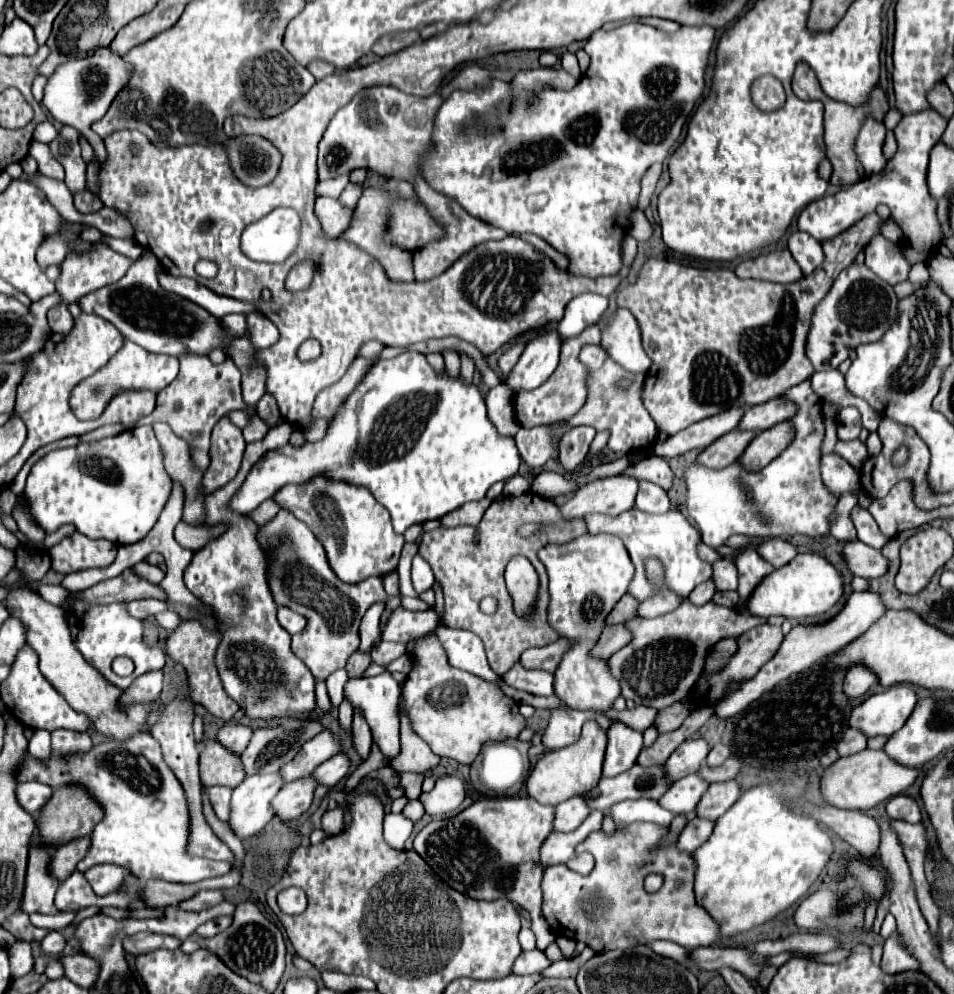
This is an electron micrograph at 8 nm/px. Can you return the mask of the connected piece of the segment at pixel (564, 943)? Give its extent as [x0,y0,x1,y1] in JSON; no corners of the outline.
[556,936,576,960]

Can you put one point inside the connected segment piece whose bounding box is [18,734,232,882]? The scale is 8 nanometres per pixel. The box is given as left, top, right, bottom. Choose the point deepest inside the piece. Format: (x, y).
(146, 828)

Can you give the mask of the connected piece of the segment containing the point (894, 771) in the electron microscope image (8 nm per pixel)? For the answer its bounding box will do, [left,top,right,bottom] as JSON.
[822,748,920,810]

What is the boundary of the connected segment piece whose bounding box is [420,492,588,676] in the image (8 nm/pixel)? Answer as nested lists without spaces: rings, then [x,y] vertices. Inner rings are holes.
[[[524,492],[520,496],[504,496],[502,500],[492,502],[476,530],[472,526],[456,526],[456,528],[440,526],[422,536],[420,552],[426,558],[426,562],[432,566],[436,580],[442,584],[444,624],[448,628],[474,632],[484,642],[490,668],[502,676],[508,668],[512,668],[512,664],[516,664],[516,660],[526,648],[548,646],[550,642],[558,640],[558,634],[546,622],[548,578],[542,562],[538,560],[538,550],[544,548],[546,544],[566,544],[578,536],[588,534],[588,528],[582,518],[568,520],[568,522],[562,520],[554,500],[542,498],[534,492]],[[524,522],[546,522],[550,526],[534,534],[532,538],[524,540],[514,532],[514,526],[520,526]],[[476,530],[480,532],[480,544],[472,544]],[[514,554],[526,556],[534,564],[540,580],[536,604],[528,616],[518,616],[514,612],[514,600],[504,584],[504,568]],[[486,596],[498,600],[498,610],[494,614],[482,614],[480,610],[480,602]]]

